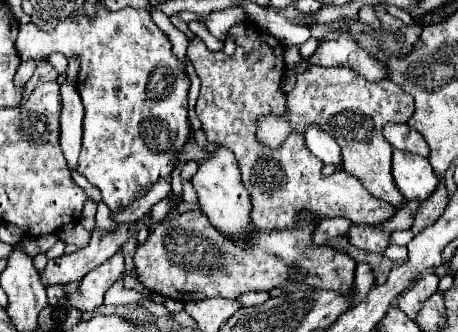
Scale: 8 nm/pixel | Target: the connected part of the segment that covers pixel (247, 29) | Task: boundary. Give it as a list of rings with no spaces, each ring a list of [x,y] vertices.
[[[234,25],[228,35],[236,41],[236,53],[232,57],[226,57],[222,51],[208,51],[198,37],[190,41],[186,55],[202,81],[196,115],[202,121],[206,137],[212,143],[228,147],[236,155],[242,183],[248,187],[252,199],[252,221],[256,223],[256,229],[274,231],[298,227],[302,213],[312,215],[316,221],[326,217],[346,217],[354,225],[372,225],[390,219],[394,207],[368,193],[356,177],[346,171],[322,177],[322,163],[308,151],[302,135],[292,135],[292,145],[282,145],[276,151],[268,151],[268,147],[256,143],[256,117],[284,113],[286,109],[286,93],[280,87],[284,75],[284,47],[270,33],[250,25]]]

